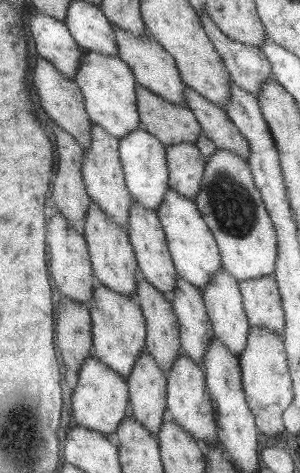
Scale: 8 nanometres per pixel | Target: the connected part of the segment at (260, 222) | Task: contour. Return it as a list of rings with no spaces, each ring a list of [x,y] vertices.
[[[216,147],[216,154],[212,154],[205,164],[202,186],[195,202],[219,246],[223,268],[239,283],[274,274],[278,256],[277,232],[247,160],[240,154]]]

